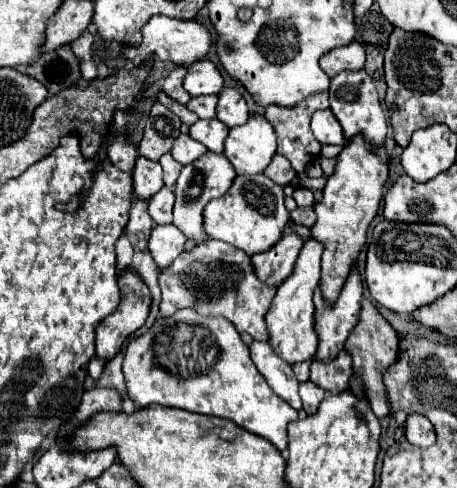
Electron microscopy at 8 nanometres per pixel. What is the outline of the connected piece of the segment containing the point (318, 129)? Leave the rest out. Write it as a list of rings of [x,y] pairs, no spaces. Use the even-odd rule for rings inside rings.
[[[330,109],[316,111],[312,115],[312,133],[322,145],[342,145],[344,143],[344,133],[340,129],[340,123],[336,121],[334,113]]]

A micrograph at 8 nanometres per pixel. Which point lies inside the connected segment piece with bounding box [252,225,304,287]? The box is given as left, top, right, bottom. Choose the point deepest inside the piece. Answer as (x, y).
(276, 264)

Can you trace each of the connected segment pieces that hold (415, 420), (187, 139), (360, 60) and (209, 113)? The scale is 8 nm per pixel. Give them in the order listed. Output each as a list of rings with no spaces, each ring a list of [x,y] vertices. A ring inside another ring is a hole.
[[[408,415],[406,439],[418,447],[430,447],[436,441],[436,433],[432,423],[424,415]]]
[[[180,135],[180,137],[174,141],[170,153],[172,153],[172,157],[174,157],[180,165],[188,165],[188,163],[196,161],[200,155],[204,155],[206,149],[204,149],[204,145],[196,143],[190,135]]]
[[[352,41],[346,47],[324,53],[324,57],[320,57],[320,67],[328,77],[334,77],[346,69],[362,69],[364,61],[366,61],[364,47],[358,41]]]
[[[200,95],[200,97],[192,97],[186,107],[190,111],[194,111],[200,119],[214,119],[216,117],[216,103],[218,103],[218,95]]]

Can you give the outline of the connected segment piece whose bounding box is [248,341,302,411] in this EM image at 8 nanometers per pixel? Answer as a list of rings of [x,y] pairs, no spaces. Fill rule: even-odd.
[[[252,341],[248,345],[250,357],[256,365],[256,369],[262,373],[262,377],[268,381],[268,385],[274,389],[276,395],[280,395],[284,401],[288,401],[296,411],[302,409],[302,401],[298,395],[298,379],[294,377],[292,367],[282,361],[268,343]]]

